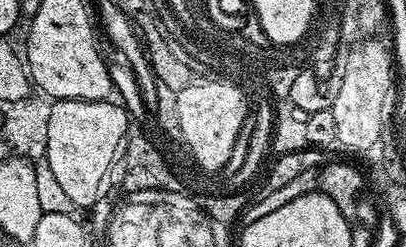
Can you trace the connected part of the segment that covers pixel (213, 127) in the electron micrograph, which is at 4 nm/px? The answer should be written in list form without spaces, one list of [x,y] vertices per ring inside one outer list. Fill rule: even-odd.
[[[209,77],[204,83],[196,83],[177,92],[178,119],[175,127],[181,130],[194,161],[203,170],[224,172],[231,149],[235,149],[239,129],[243,129],[243,117],[249,113],[250,104],[245,103],[245,95],[242,88],[222,77]]]

